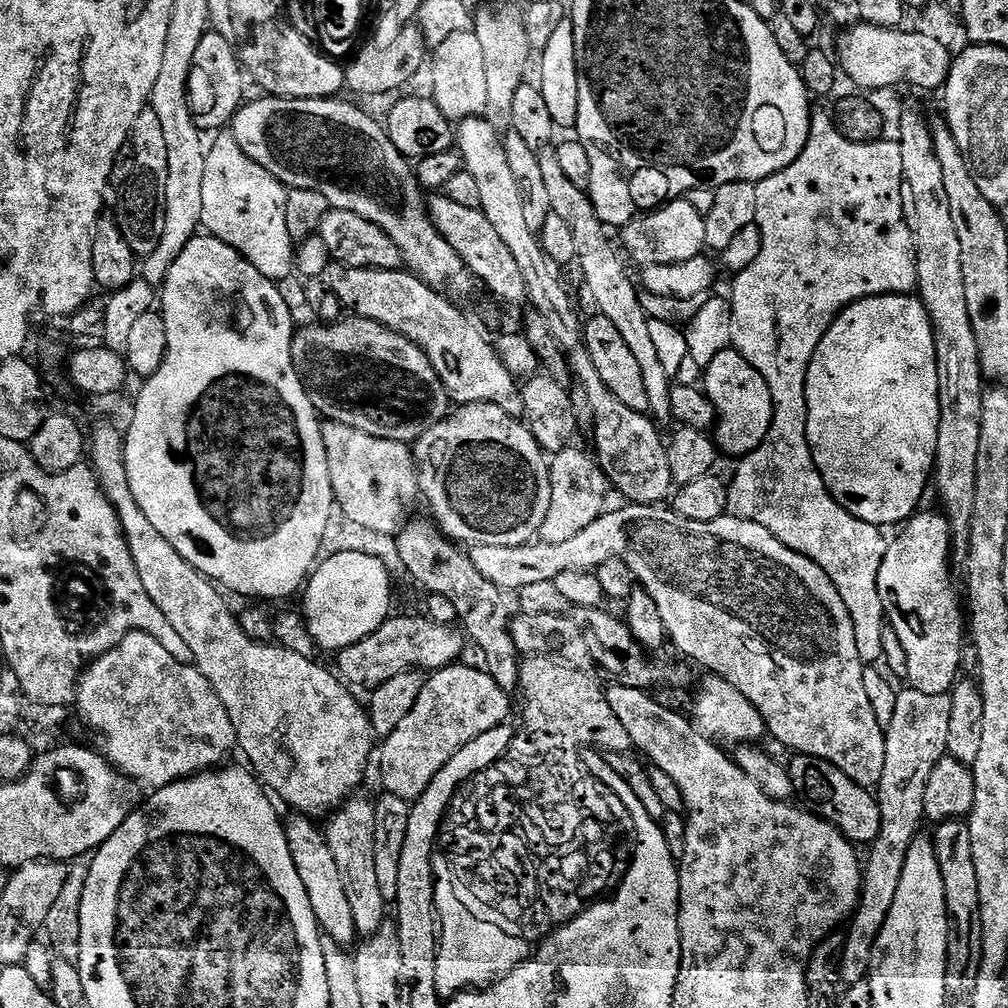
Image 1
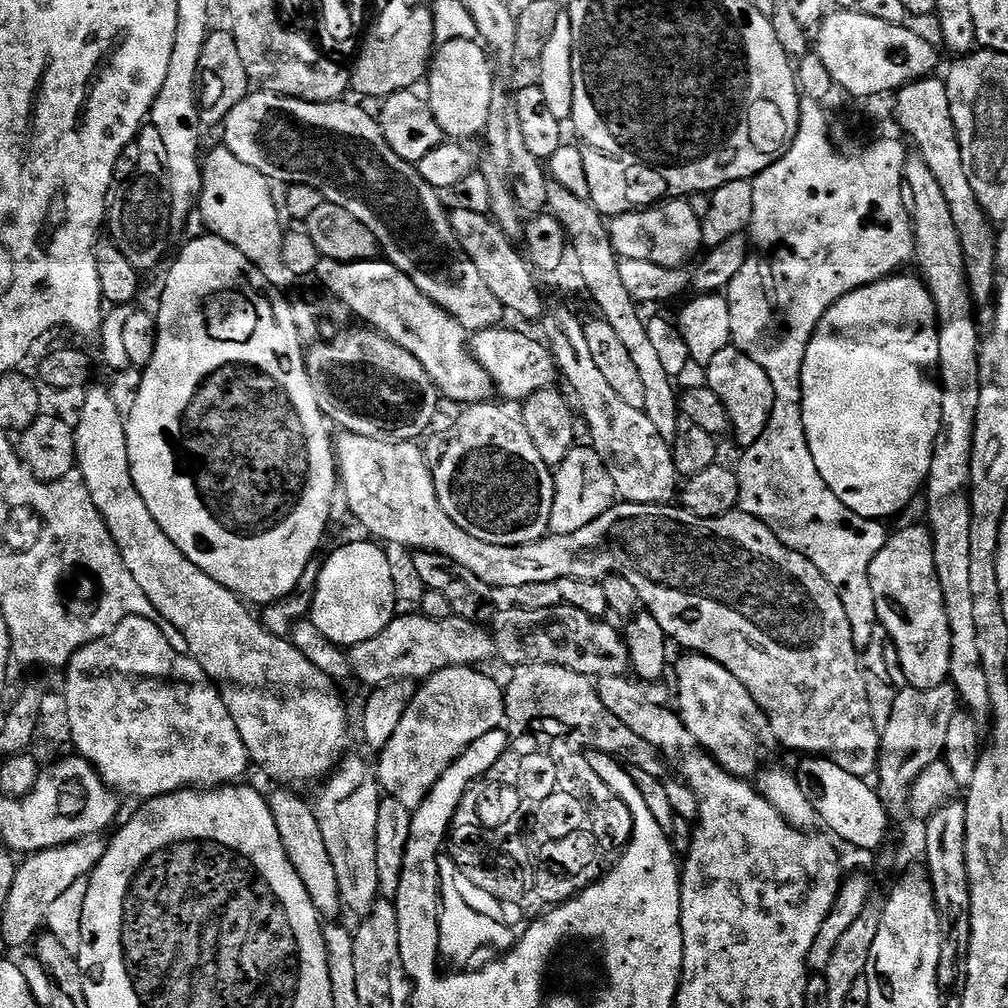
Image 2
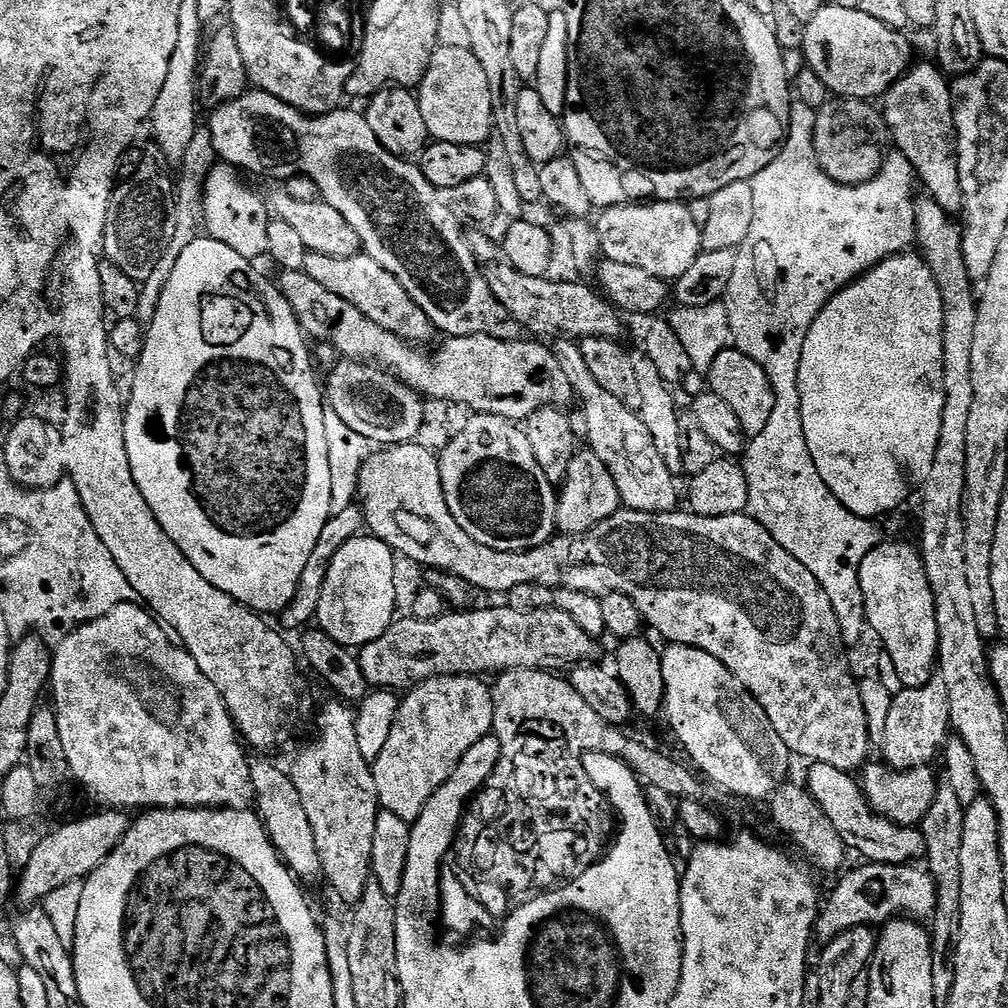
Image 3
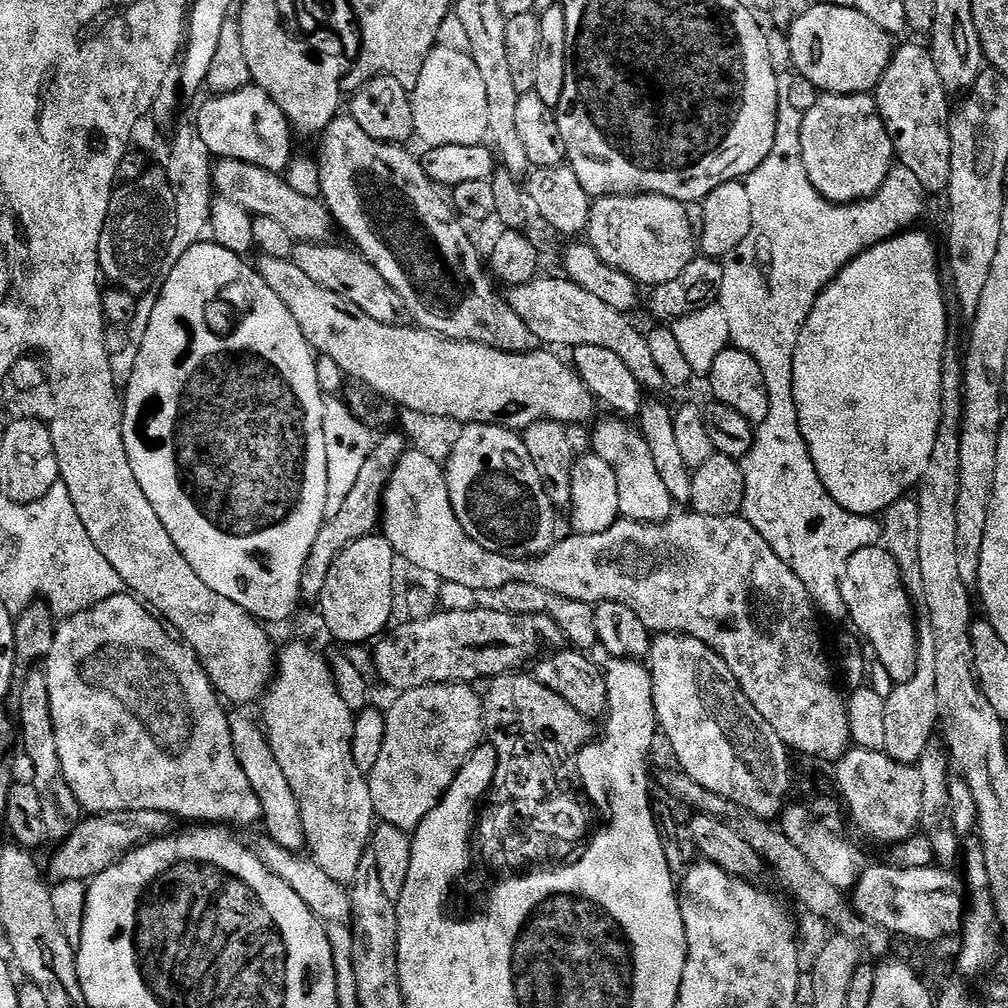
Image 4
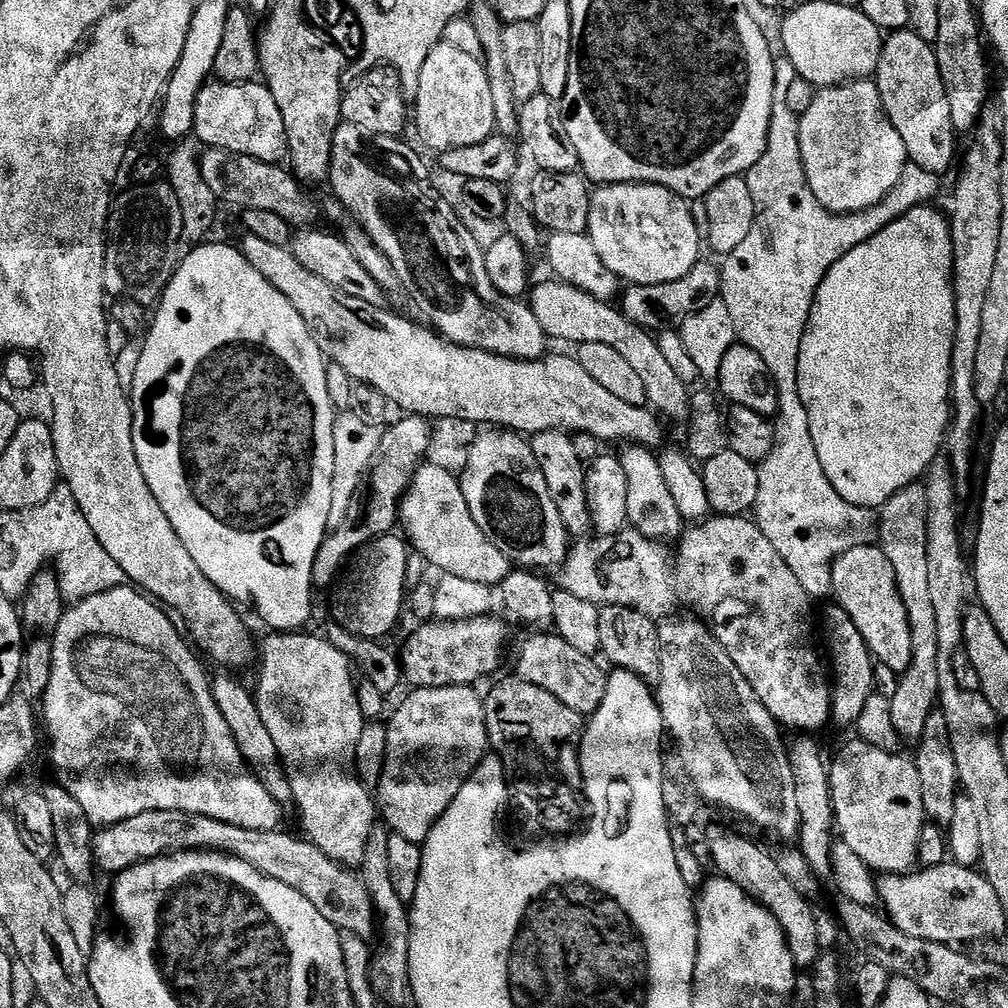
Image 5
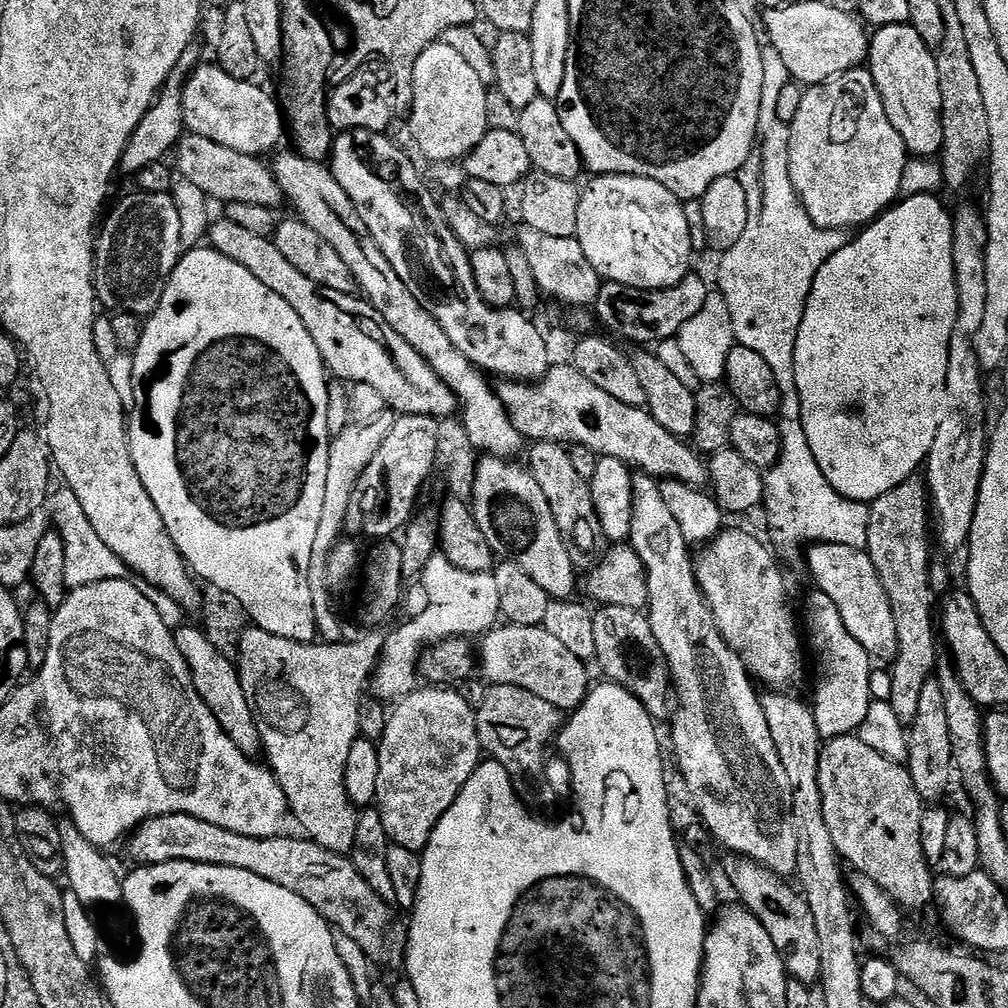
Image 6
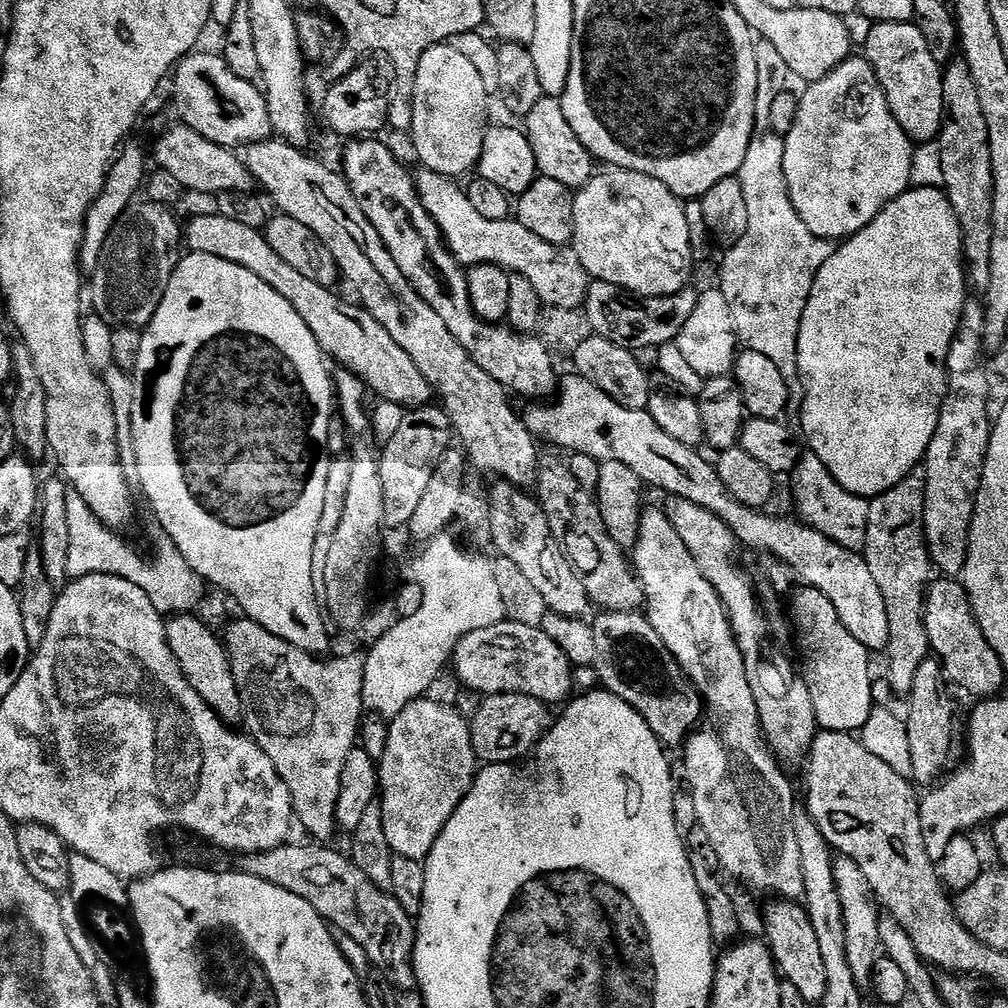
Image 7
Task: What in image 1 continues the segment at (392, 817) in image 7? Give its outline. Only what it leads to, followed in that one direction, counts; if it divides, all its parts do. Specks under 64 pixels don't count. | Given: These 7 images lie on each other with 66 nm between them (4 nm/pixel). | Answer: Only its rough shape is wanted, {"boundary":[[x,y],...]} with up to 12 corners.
{"boundary":[[483,667],[425,679],[383,737],[383,791],[414,802],[512,704]]}

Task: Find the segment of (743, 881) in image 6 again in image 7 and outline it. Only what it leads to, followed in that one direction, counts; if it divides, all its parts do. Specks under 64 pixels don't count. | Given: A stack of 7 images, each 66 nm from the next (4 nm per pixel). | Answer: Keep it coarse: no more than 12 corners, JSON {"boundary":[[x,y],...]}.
{"boundary":[[764,908],[768,949],[805,1005],[826,994],[826,965],[808,909]]}

